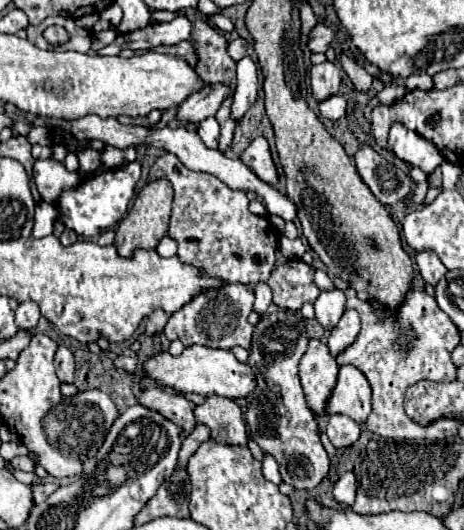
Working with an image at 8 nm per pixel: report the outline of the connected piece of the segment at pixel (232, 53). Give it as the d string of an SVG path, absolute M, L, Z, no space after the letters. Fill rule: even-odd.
M237 37L235 41L231 41L229 47L227 47L227 53L229 53L229 57L233 61L239 61L241 57L245 57L247 55L247 43L245 43L245 39Z

